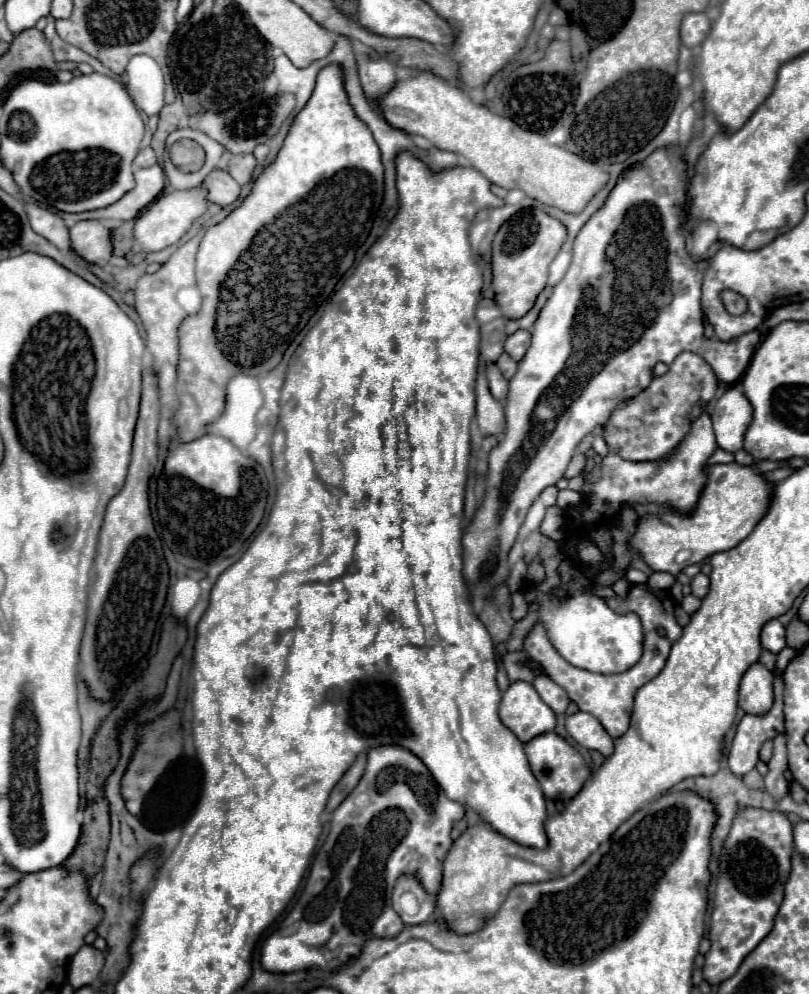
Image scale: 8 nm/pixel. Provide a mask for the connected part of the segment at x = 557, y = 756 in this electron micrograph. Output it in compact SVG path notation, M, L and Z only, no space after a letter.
M544 733L544 735L534 737L530 743L524 745L524 751L528 755L532 773L538 779L538 783L540 783L546 799L570 801L582 789L584 781L590 777L588 765L584 763L582 755L568 741L564 741L556 733Z

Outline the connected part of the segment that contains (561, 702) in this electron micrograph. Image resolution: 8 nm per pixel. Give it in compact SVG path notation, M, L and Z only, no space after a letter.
M538 675L534 679L534 689L538 691L538 695L542 697L542 701L556 713L562 715L570 703L570 699L566 697L566 691L560 685L554 685L554 681L550 681L548 675Z

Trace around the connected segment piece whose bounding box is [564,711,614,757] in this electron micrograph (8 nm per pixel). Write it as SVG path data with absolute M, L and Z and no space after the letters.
M576 711L574 715L566 717L566 731L568 735L582 747L586 749L596 749L604 757L610 757L614 751L614 741L612 737L604 731L600 721L584 711Z

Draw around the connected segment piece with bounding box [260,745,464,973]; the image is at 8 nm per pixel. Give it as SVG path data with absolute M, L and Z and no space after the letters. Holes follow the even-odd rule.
M380 745L370 749L368 765L360 783L332 813L330 833L314 857L300 901L284 917L278 931L274 931L262 943L262 951L260 951L262 967L270 973L292 973L292 971L306 971L306 969L338 971L340 967L350 963L350 959L360 955L362 945L370 937L396 937L402 931L404 923L398 917L398 913L392 911L392 903L390 903L394 881L404 873L412 873L420 879L420 883L428 893L436 895L442 885L442 861L452 845L450 831L454 821L460 821L462 817L464 817L464 807L456 801L450 801L442 793L442 789L426 769L426 765L416 755L412 755L400 745ZM390 765L406 769L406 775L408 773L420 775L420 785L414 785L416 793L412 789L408 791L408 785L396 785L384 793L374 791L376 775Z

